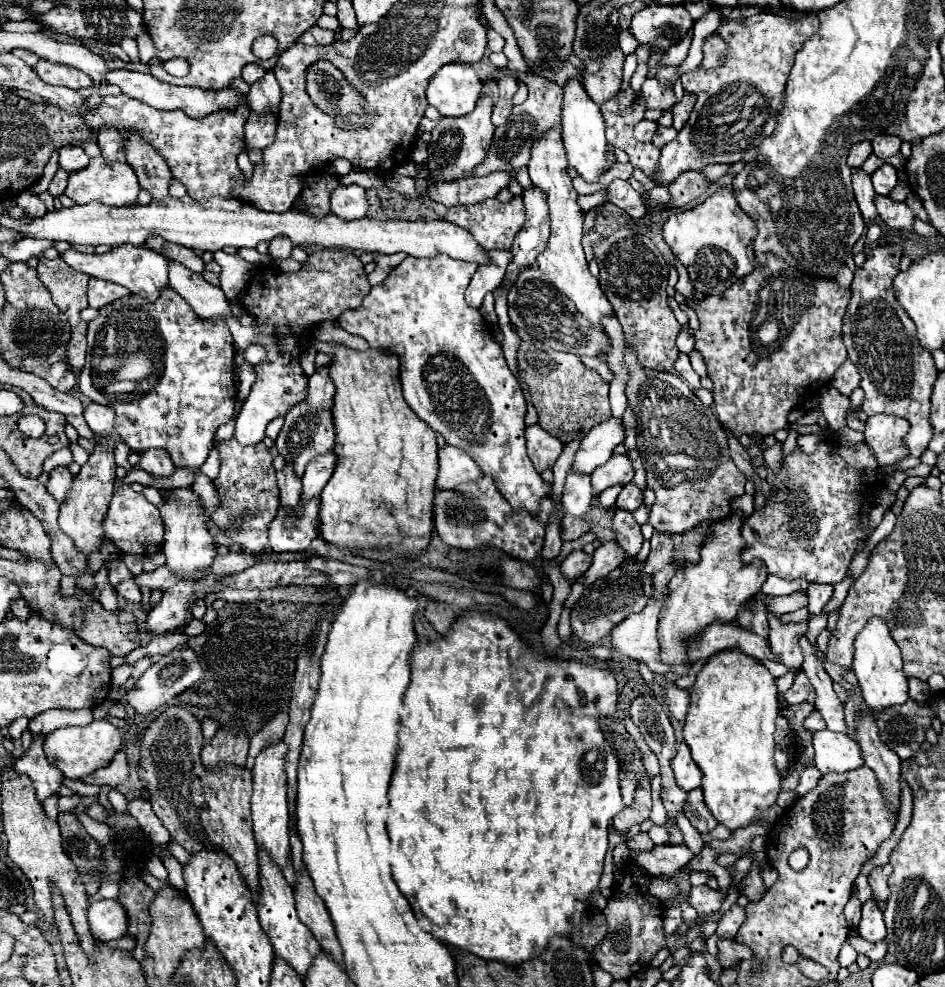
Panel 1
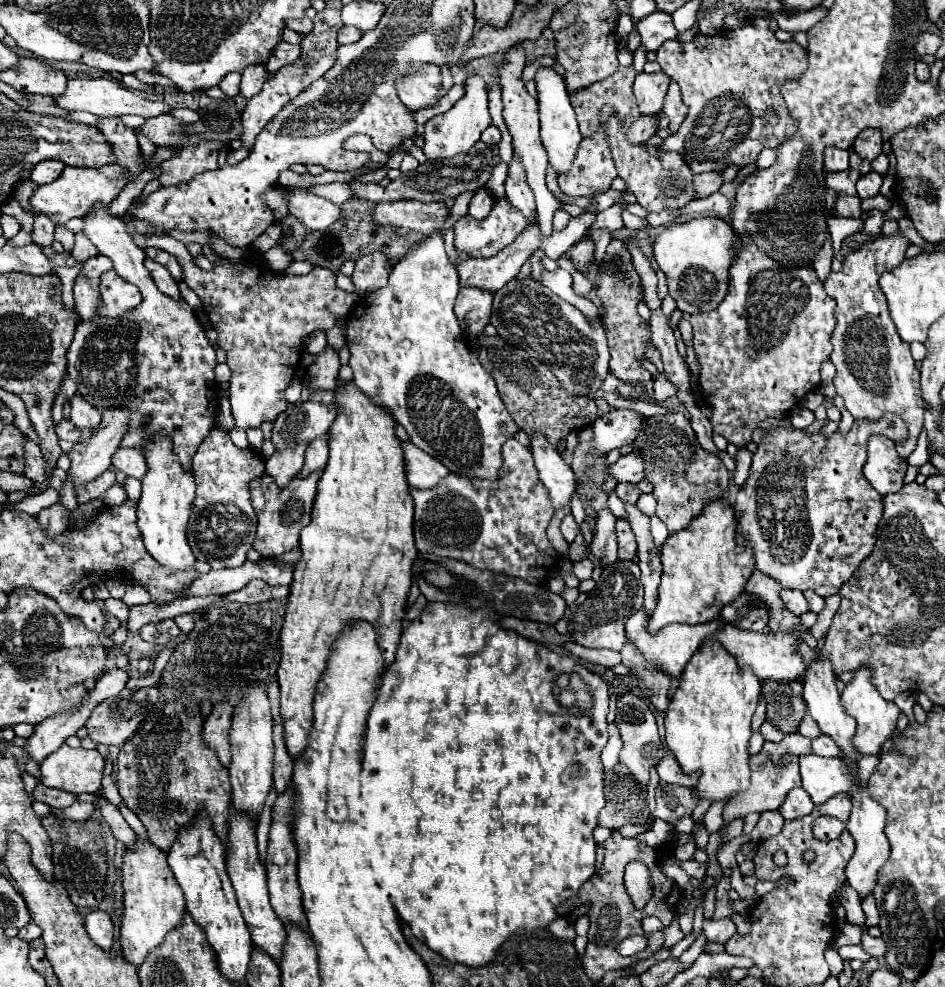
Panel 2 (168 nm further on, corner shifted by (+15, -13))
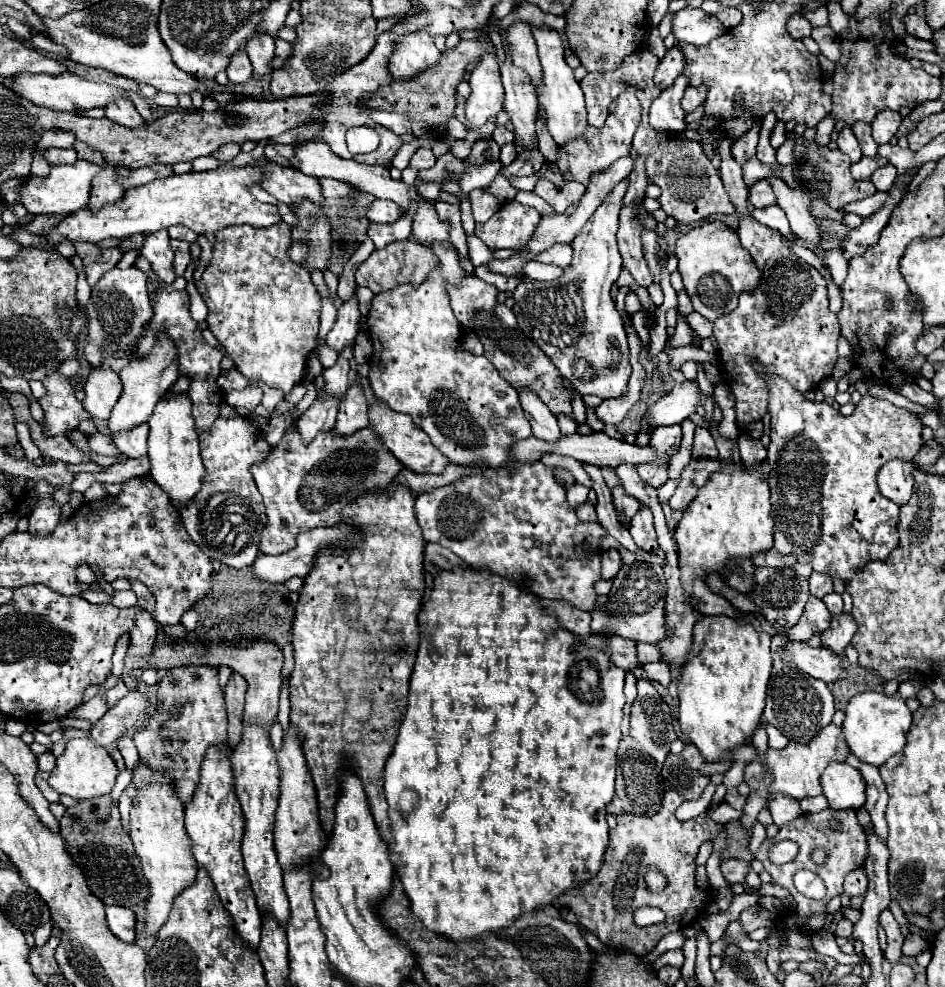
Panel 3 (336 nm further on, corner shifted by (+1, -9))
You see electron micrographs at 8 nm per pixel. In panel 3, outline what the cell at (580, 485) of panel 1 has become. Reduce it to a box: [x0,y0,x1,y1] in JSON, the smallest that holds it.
[518,389,560,443]

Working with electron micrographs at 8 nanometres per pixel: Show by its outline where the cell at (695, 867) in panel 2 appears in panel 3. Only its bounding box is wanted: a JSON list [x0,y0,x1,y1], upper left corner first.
[722,859,752,885]

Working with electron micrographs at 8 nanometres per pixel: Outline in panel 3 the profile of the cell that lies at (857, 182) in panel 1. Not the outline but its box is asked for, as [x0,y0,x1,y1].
[852,157,888,179]

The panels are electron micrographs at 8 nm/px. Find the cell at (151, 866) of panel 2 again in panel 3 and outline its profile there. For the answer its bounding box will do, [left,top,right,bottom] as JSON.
[128,761,198,935]

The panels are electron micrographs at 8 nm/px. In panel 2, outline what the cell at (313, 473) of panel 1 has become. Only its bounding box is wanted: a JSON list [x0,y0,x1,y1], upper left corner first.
[300,435,328,477]

